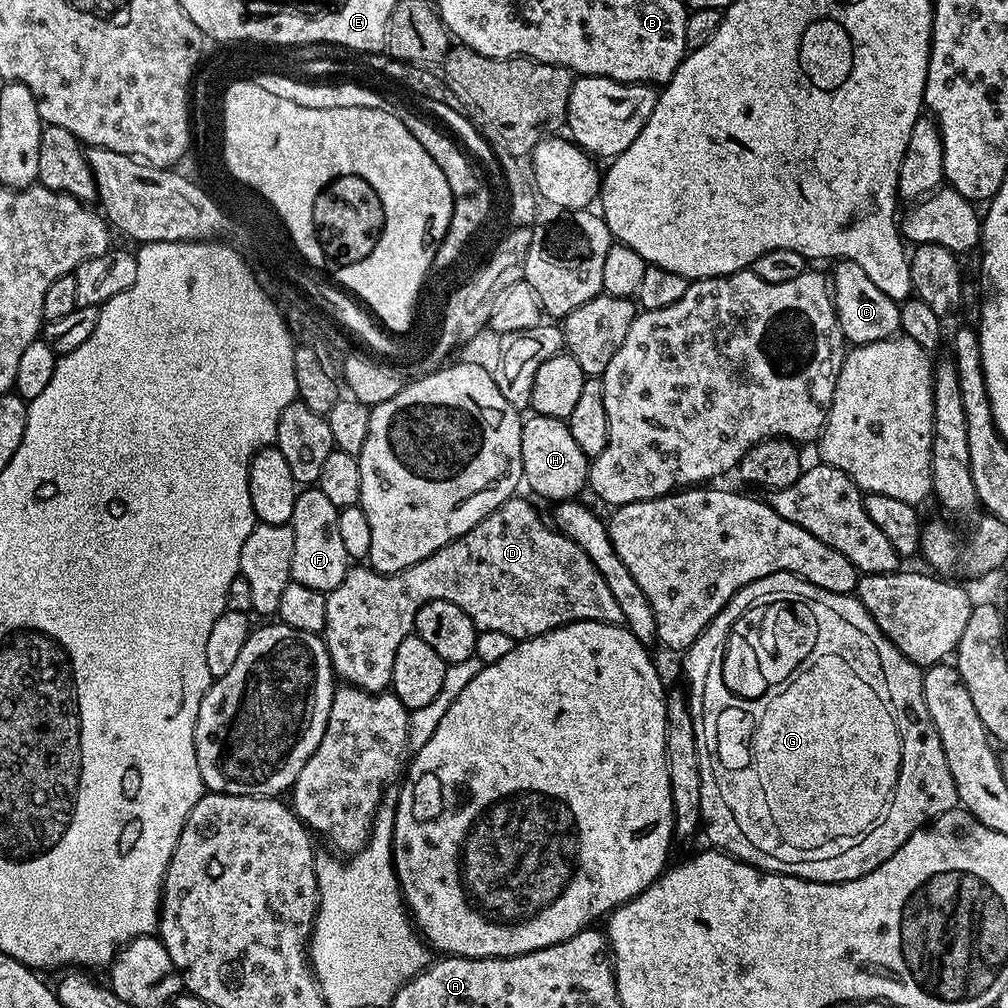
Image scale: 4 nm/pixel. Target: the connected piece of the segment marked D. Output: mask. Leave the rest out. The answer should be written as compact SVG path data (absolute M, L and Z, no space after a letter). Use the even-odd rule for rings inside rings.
M513 498L506 502L502 502L502 506L498 506L490 515L486 518L482 518L482 522L478 522L478 526L474 526L474 530L462 534L462 538L458 538L454 542L442 546L434 554L430 554L430 558L422 558L422 562L418 562L414 566L410 566L401 572L385 574L382 572L375 572L371 566L349 567L346 578L342 578L342 582L333 592L327 593L326 622L324 623L322 639L326 647L328 647L328 657L332 660L335 675L339 677L339 679L341 676L341 678L344 679L341 681L347 682L349 685L367 690L373 694L387 689L392 682L394 654L398 650L398 646L409 636L413 629L415 629L416 615L420 607L431 600L454 602L454 606L458 606L458 610L470 614L470 622L474 622L479 631L499 630L501 634L511 636L513 641L516 642L529 640L531 636L541 636L544 632L549 632L555 628L561 628L564 624L573 624L575 620L620 624L622 621L622 610L618 607L618 602L614 598L614 594L610 594L610 586L606 586L606 578L602 578L602 574L598 574L594 562L590 562L590 558L586 558L584 551L581 550L569 536L557 530L549 521L548 525L547 522L536 513L536 508L531 504L531 502L533 503L531 499L528 499L529 501L520 499L521 498Z

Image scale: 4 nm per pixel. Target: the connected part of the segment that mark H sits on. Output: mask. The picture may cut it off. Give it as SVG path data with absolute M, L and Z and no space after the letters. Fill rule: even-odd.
M529 415L522 423L522 470L524 471L523 483L533 492L533 497L541 496L551 502L563 502L579 497L580 491L585 491L588 483L588 466L590 457L582 454L578 442L574 442L574 434L570 434L567 423L558 418L549 416Z

